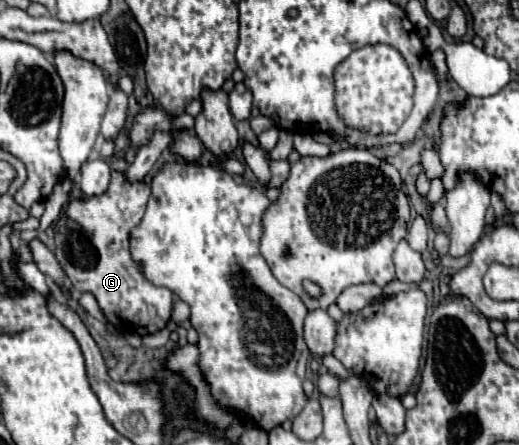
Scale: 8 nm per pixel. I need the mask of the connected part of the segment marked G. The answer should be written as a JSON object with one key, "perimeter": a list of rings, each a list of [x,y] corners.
{"perimeter":[[[113,171],[111,185],[103,195],[71,201],[63,217],[55,223],[55,257],[65,269],[73,289],[91,293],[105,319],[123,335],[135,333],[143,337],[161,331],[171,319],[173,309],[171,291],[149,283],[129,253],[129,231],[141,223],[149,193],[151,189],[145,181],[129,185],[123,173]]]}

